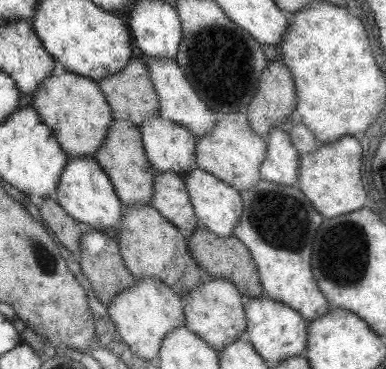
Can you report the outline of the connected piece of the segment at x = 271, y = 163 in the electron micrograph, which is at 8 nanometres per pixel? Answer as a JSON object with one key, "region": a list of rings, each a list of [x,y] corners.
{"region":[[[274,126],[268,130],[265,138],[268,151],[262,160],[260,179],[282,183],[282,185],[297,185],[299,153],[294,149],[289,135]]]}

